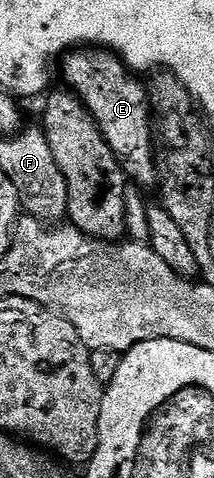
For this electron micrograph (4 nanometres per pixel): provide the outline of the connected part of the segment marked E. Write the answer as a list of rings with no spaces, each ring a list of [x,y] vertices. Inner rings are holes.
[[[72,50],[63,57],[62,63],[64,80],[68,83],[65,85],[80,97],[94,118],[110,150],[120,161],[125,177],[129,181],[137,180],[144,188],[152,188],[155,184],[157,187],[158,156],[152,153],[154,116],[150,111],[147,87],[136,81],[139,79],[121,57],[108,50]]]

